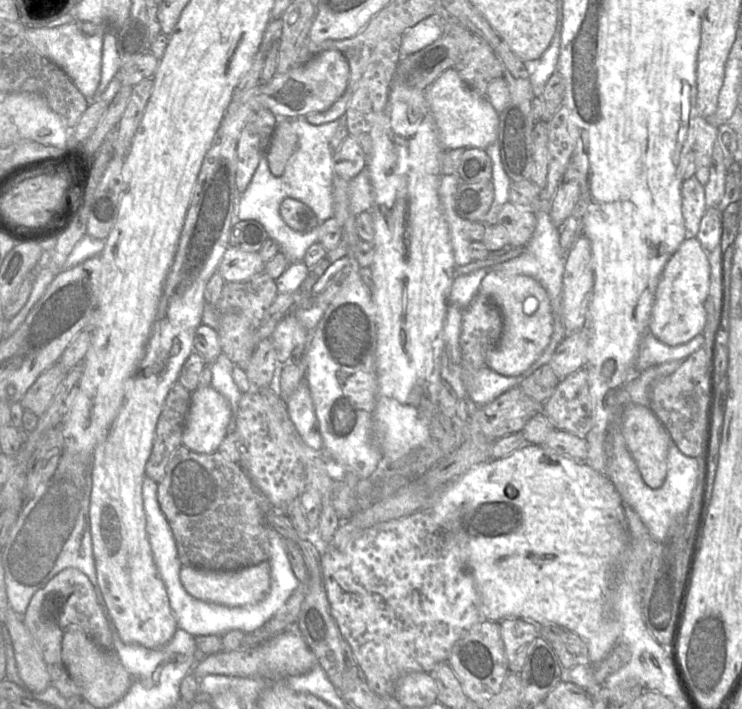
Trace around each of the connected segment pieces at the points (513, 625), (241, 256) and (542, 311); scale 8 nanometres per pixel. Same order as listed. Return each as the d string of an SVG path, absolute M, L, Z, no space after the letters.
M515 617L504 618L499 625L508 669L520 673L538 630L530 622Z
M228 247L218 271L225 282L240 282L264 272L265 262L258 252L247 252Z
M490 272L481 281L478 294L489 298L500 310L503 319L500 340L488 352L486 365L500 375L520 375L538 359L553 334L553 313L547 292L530 276Z

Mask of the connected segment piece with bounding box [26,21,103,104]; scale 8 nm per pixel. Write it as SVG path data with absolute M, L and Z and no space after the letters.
M77 21L57 28L27 28L28 42L43 56L58 65L90 104L101 79L103 35L84 34Z

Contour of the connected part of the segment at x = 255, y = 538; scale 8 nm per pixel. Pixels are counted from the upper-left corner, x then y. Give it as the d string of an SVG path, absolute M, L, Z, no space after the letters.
M180 445L171 456L164 478L158 483L157 498L173 532L182 565L223 571L269 561L267 525L254 484L239 463L228 460L220 452L197 453Z

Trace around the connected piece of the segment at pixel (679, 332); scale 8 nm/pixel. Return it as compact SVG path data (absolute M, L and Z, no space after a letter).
M697 238L685 239L662 271L656 288L648 332L669 346L684 344L701 334L706 321L705 300L709 283L708 253Z

